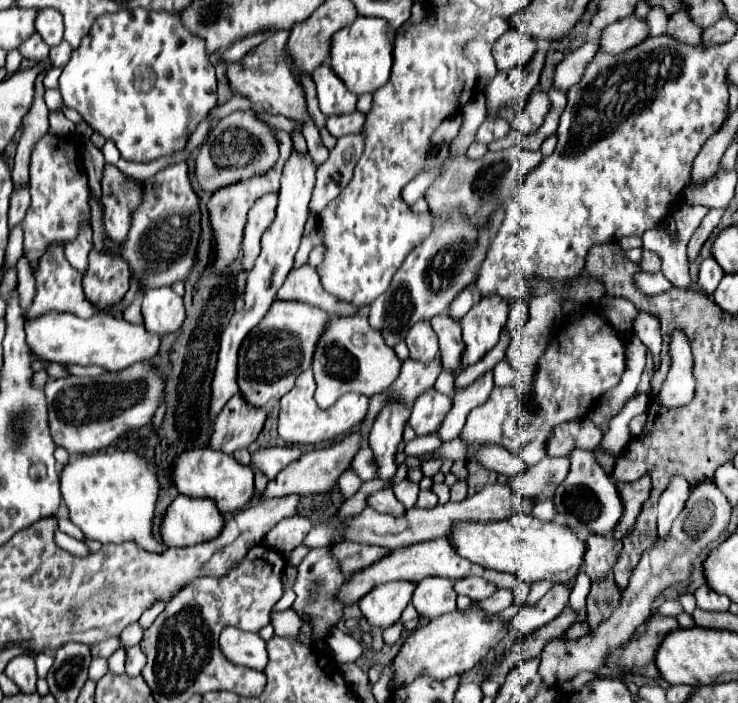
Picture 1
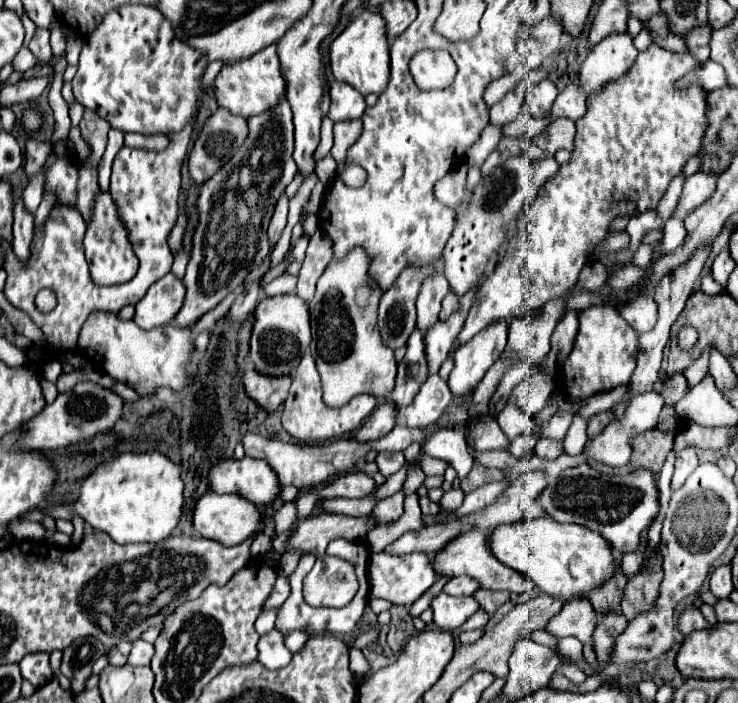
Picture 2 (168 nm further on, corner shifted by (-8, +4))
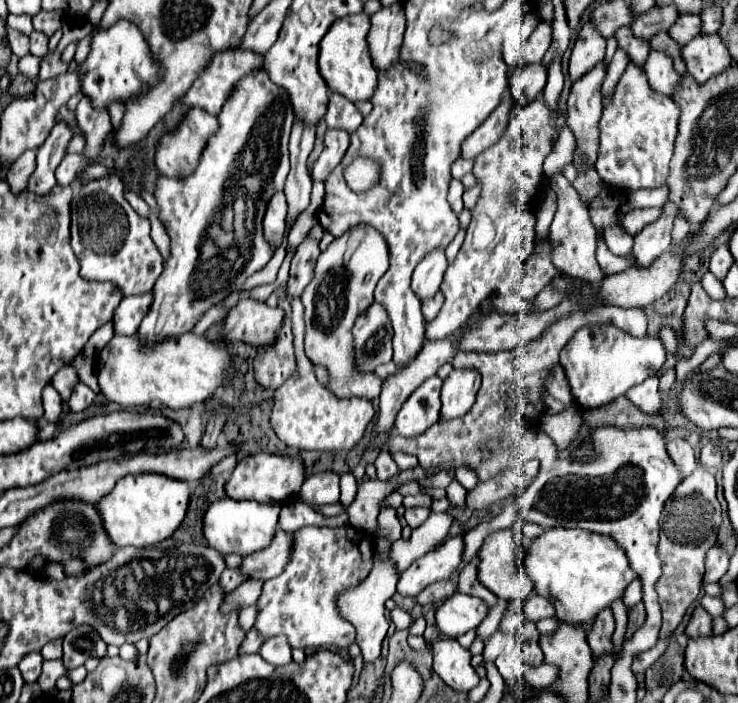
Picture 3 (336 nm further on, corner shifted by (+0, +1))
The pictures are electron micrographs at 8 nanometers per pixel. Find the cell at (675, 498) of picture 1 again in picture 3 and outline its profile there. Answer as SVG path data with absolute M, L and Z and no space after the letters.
M673 439L673 441L669 441L669 443L667 443L667 451L669 451L671 461L673 461L675 467L679 469L681 479L685 479L685 477L697 467L693 449L691 449L691 445L689 445L685 439Z

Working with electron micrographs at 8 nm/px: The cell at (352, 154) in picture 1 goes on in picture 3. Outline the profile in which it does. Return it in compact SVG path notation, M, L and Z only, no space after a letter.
M356 158L344 171L347 187L355 193L361 193L373 185L379 177L379 164L369 158Z

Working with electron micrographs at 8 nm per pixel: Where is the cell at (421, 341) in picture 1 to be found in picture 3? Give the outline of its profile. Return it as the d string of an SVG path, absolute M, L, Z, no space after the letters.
M443 251L427 253L425 259L413 271L413 281L411 281L413 293L421 301L425 301L427 297L433 297L439 291L445 269L447 269L447 257Z

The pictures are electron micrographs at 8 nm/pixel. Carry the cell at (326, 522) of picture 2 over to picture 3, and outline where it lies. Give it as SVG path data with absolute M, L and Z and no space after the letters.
M277 529L275 541L267 549L247 555L241 563L241 569L251 579L267 581L283 573L287 557L291 557L291 533L283 533L283 529Z

